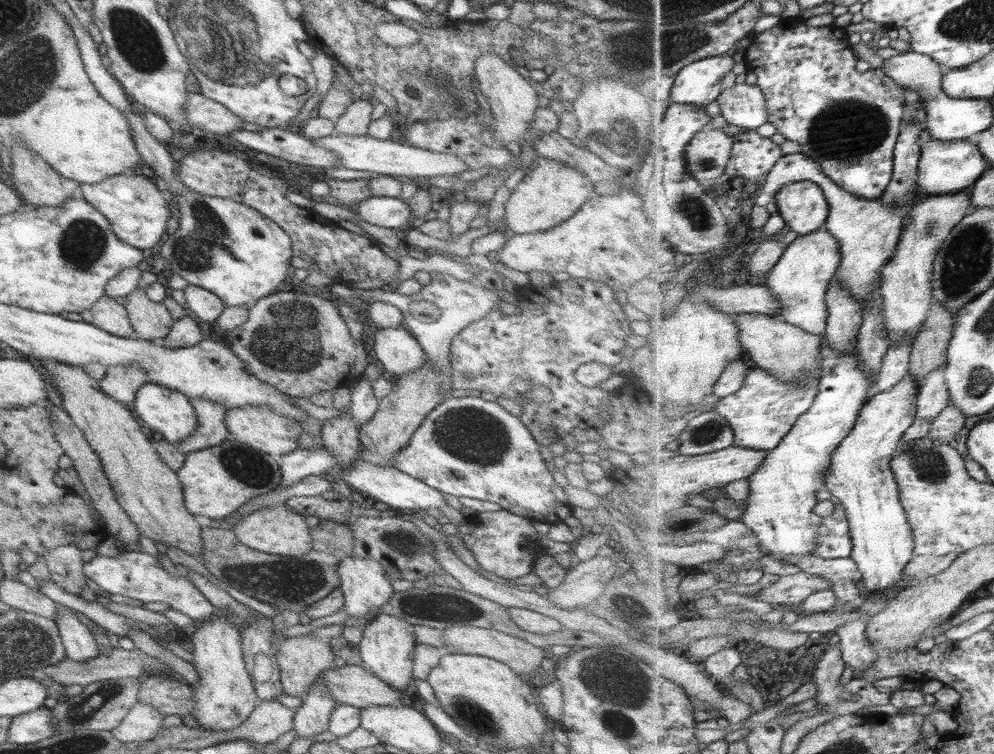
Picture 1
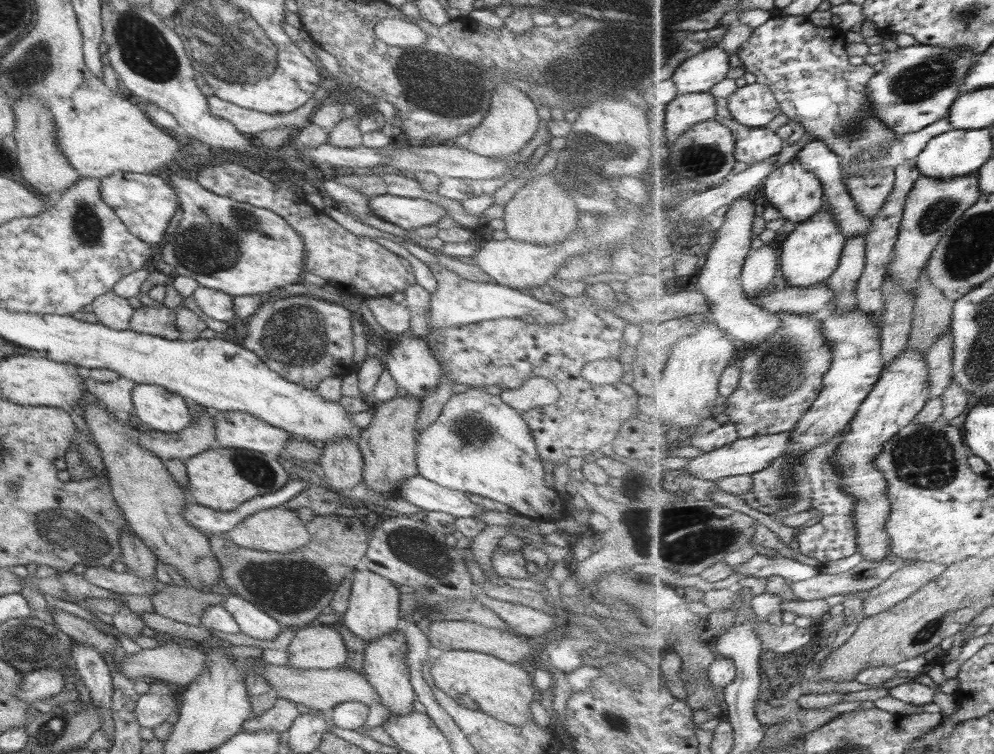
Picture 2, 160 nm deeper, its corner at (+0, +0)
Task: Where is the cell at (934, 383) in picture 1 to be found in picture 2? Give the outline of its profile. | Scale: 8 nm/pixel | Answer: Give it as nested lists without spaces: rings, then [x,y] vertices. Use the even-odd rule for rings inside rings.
[[[949,330],[939,337],[932,348],[927,352],[927,364],[930,374],[930,400],[941,397],[945,389],[954,381],[953,358],[954,358],[954,334]]]

